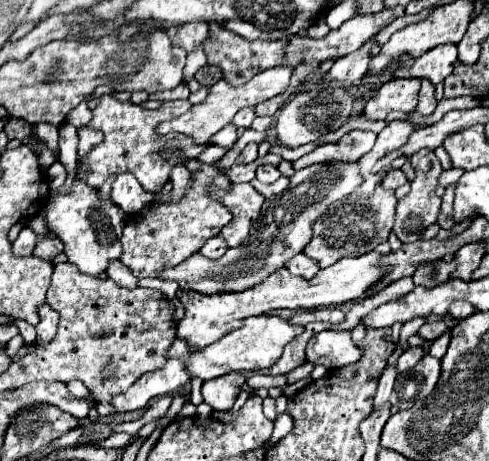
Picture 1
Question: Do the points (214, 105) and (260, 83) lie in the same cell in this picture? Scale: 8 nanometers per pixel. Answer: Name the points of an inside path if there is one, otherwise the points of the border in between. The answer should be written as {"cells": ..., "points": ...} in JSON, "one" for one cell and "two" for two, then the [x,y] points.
{"cells":"one","points":[[238,94]]}

